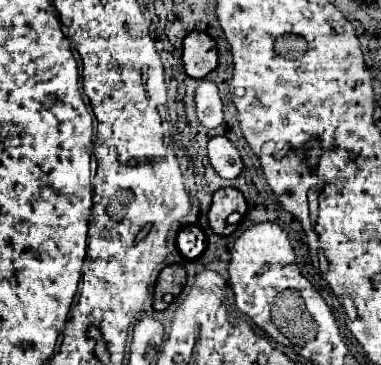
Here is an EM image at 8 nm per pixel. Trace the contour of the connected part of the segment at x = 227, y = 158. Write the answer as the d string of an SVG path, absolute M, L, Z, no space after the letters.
M216 135L208 141L208 157L216 173L224 179L238 177L244 167L238 147L224 135Z

